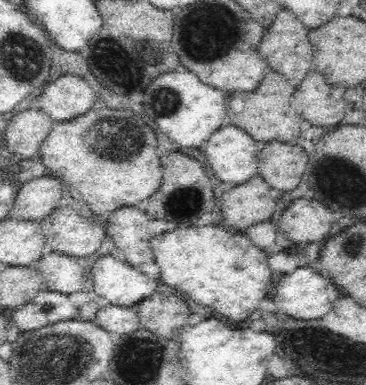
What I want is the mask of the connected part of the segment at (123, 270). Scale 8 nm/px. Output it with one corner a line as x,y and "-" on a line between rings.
102,255
94,263
94,291
107,305
136,306
157,289
157,282
126,261

